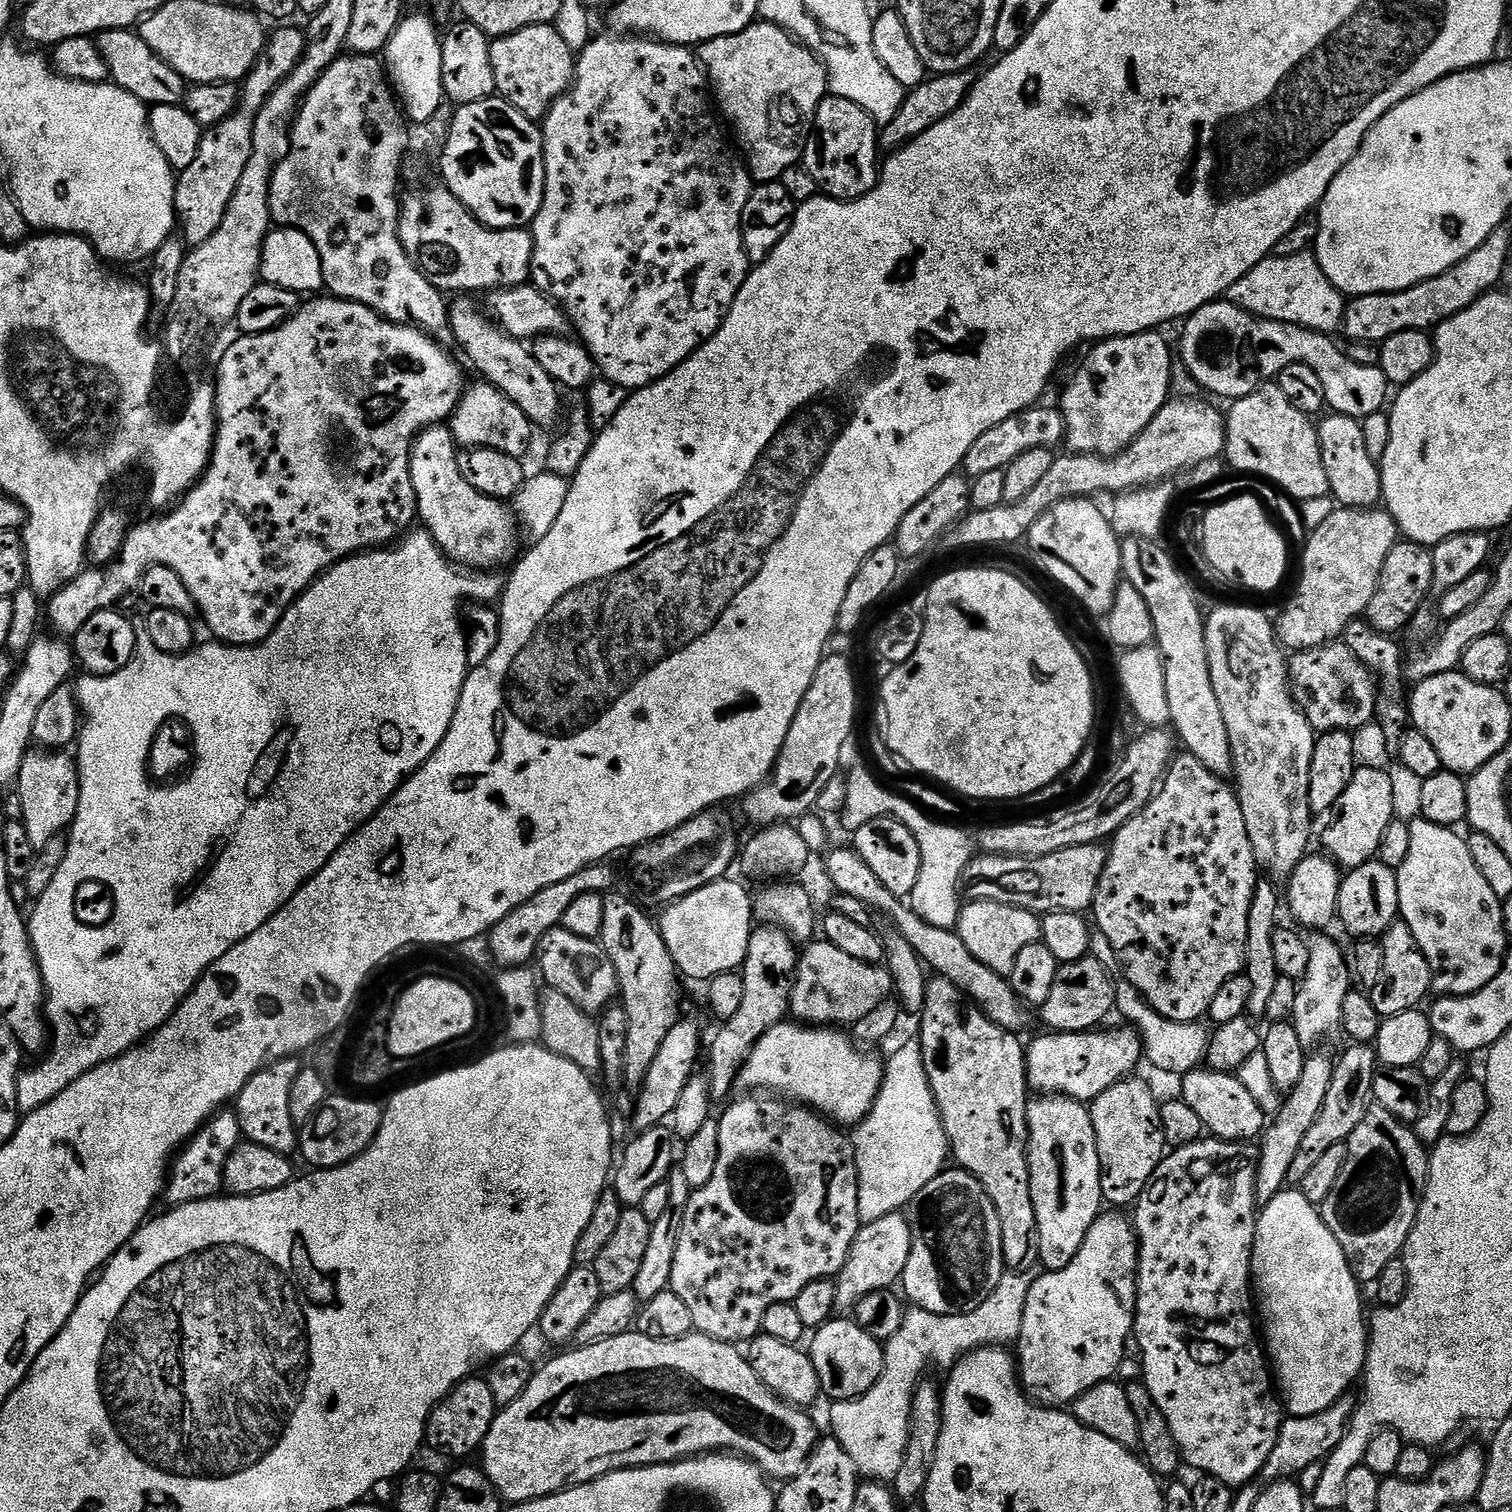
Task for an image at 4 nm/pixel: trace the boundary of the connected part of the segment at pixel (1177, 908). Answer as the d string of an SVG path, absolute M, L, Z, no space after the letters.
M1180 754L1172 761L1164 779L1160 781L1155 796L1130 822L1126 822L1116 835L1111 837L1108 861L1102 870L1102 878L1098 878L1098 890L1092 903L1091 915L1096 915L1099 935L1105 936L1110 946L1116 951L1120 965L1124 968L1126 978L1134 982L1134 986L1144 995L1144 1000L1158 1014L1166 1019L1183 1024L1194 1024L1203 1021L1208 1016L1210 1006L1214 1002L1214 994L1222 990L1222 986L1232 976L1244 972L1246 958L1246 938L1250 922L1250 902L1254 898L1254 890L1258 883L1258 865L1256 855L1250 846L1250 834L1246 834L1246 818L1242 818L1240 800L1236 796L1235 787L1225 777L1215 776L1198 758Z

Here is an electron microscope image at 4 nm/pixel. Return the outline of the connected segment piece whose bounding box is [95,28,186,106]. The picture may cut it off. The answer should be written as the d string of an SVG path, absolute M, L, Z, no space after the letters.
M127 28L99 33L95 37L96 46L108 67L111 83L122 90L134 94L145 106L153 104L180 104L186 95L186 81L169 64L162 62L146 46L144 39L135 31Z

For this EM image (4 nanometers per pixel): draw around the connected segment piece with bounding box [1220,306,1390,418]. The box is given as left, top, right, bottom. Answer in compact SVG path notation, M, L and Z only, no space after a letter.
M1235 306L1229 309L1228 345L1224 348L1225 364L1220 372L1229 401L1241 400L1260 385L1275 381L1286 366L1305 364L1318 374L1326 389L1326 405L1333 413L1363 418L1381 411L1389 403L1390 385L1384 371L1375 364L1362 366L1354 362L1343 347L1332 341L1331 335L1297 324L1262 320Z

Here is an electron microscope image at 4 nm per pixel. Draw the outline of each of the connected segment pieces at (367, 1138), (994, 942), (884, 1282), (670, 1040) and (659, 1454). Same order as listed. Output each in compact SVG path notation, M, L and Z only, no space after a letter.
M329 1095L324 1105L316 1112L311 1121L299 1129L298 1152L304 1155L304 1160L313 1169L337 1168L346 1162L353 1160L358 1154L362 1154L372 1144L372 1139L380 1129L380 1117L382 1115L381 1105L376 1105L372 1100L355 1100L352 1096Z
M972 900L961 907L954 931L960 935L962 942L966 942L966 950L970 950L978 962L986 962L990 970L1008 978L1022 949L1040 940L1040 921L1041 917L1037 913L1025 908L993 900Z
M903 1211L886 1214L886 1218L878 1218L878 1222L861 1224L846 1258L846 1266L842 1266L838 1277L837 1309L855 1309L856 1303L866 1294L874 1294L874 1290L892 1288L895 1280L897 1283L904 1275L906 1262L910 1262L911 1249L912 1222Z
M681 1018L676 1021L670 1034L666 1034L662 1046L658 1046L658 1054L654 1054L654 1062L650 1064L644 1083L639 1085L640 1097L632 1112L632 1124L637 1133L659 1128L671 1117L674 1106L678 1106L678 1098L682 1098L682 1090L686 1090L686 1082L697 1071L696 1063L699 1060L701 1063L700 1024L696 1020Z
M630 1331L626 1334L622 1334L618 1338L606 1338L602 1342L597 1344L585 1344L575 1349L577 1352L568 1352L572 1350L564 1350L561 1356L556 1356L544 1369L533 1371L532 1381L530 1386L526 1386L526 1390L522 1390L522 1394L515 1400L510 1407L497 1411L494 1422L490 1426L490 1434L486 1434L484 1439L484 1446L482 1449L482 1455L484 1455L484 1461L482 1461L482 1467L485 1474L490 1478L490 1482L496 1487L497 1492L500 1494L501 1501L507 1502L509 1505L525 1504L527 1500L541 1500L544 1496L552 1496L555 1492L563 1492L565 1488L577 1488L580 1484L588 1484L591 1480L597 1480L602 1478L608 1472L621 1472L623 1468L645 1468L651 1464L674 1464L678 1460L686 1460L690 1456L699 1456L701 1454L707 1454L717 1450L731 1450L733 1453L739 1454L752 1461L753 1464L757 1464L762 1471L765 1472L773 1481L780 1480L779 1482L787 1482L792 1479L793 1476L797 1476L800 1471L803 1470L805 1462L811 1458L812 1453L816 1450L818 1443L818 1435L816 1436L816 1424L807 1415L809 1414L805 1409L797 1408L794 1404L787 1404L785 1400L779 1400L766 1385L762 1382L762 1378L758 1378L758 1374L754 1374L754 1370L750 1366L747 1355L739 1347L727 1344L721 1340L715 1340L709 1336L702 1336L699 1334L693 1334L691 1336L683 1336L677 1340L655 1340L654 1338L646 1338L638 1331Z

